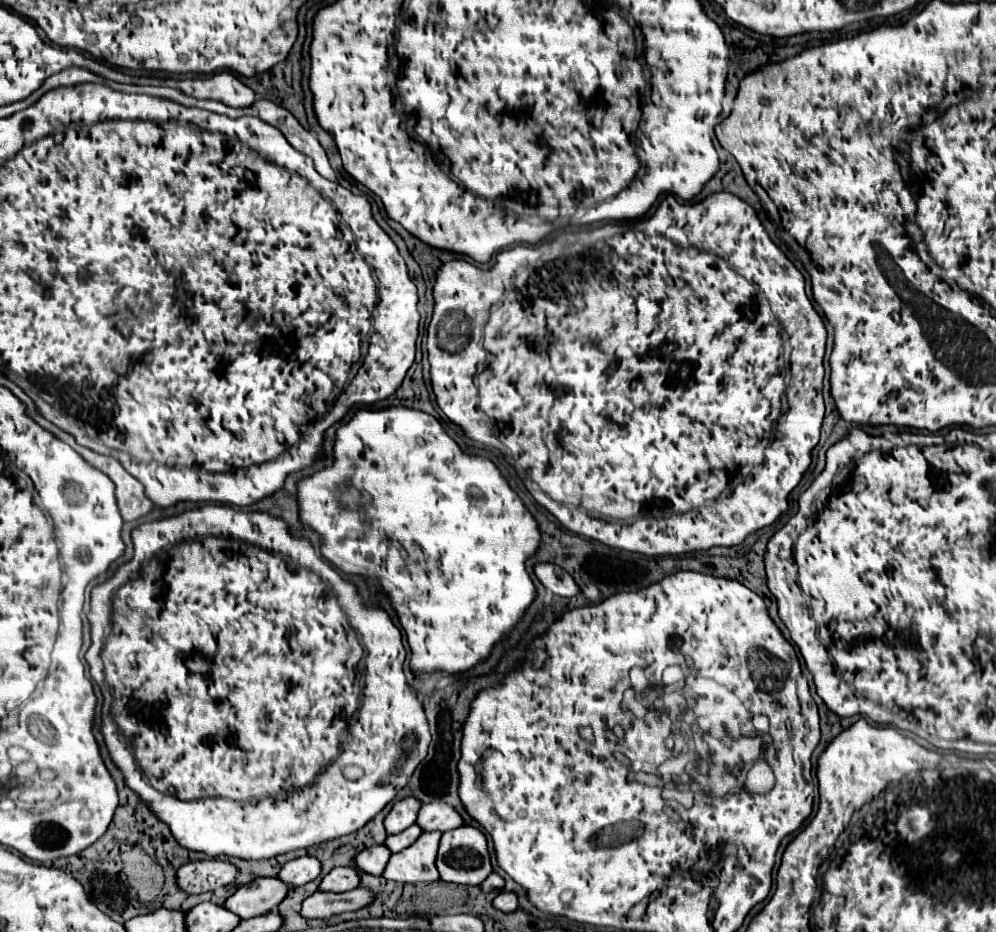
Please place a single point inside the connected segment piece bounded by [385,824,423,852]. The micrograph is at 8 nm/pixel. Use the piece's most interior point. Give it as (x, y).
(397, 842)

